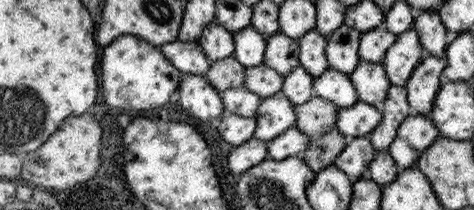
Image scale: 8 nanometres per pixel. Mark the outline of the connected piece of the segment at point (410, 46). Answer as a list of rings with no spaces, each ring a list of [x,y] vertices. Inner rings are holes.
[[[414,30],[397,35],[391,47],[385,51],[385,57],[381,63],[390,85],[404,87],[405,81],[411,77],[413,69],[419,65],[423,55]]]

